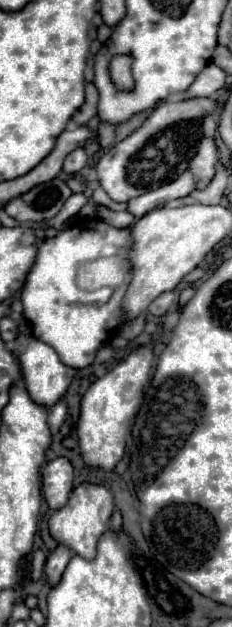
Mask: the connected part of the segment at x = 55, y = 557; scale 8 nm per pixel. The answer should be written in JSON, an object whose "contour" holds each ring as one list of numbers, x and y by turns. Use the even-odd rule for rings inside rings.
{"contour":[[58,545,52,555,48,557,46,561,46,577,48,577,48,583,56,583,56,579,60,579,60,571,64,571,64,567,68,565,68,559,72,559,74,551,66,545]]}

